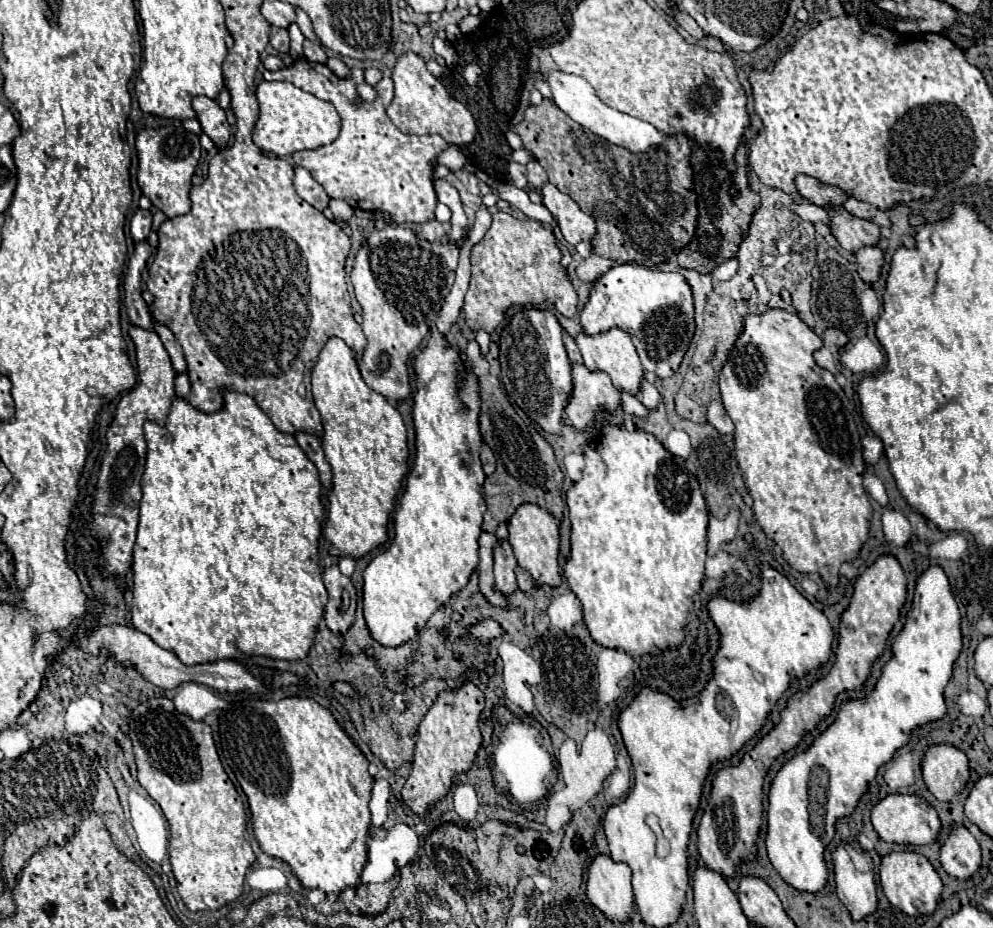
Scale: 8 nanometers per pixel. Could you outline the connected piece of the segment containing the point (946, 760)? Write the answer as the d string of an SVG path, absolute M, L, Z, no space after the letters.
M931 744L923 754L921 772L931 794L941 802L949 802L969 780L967 756L951 744Z

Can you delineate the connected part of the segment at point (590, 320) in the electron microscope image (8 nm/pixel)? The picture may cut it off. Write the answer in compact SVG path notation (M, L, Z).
M637 262L613 266L595 282L595 292L581 312L581 326L587 334L605 332L611 326L623 328L631 336L645 372L669 378L677 372L695 334L695 306L689 280L681 272L663 272Z

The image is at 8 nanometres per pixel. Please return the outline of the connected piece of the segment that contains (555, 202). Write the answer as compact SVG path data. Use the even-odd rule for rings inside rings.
M543 184L543 206L555 216L559 222L559 228L563 232L563 238L569 244L579 244L583 240L595 238L595 220L581 212L581 208L563 192L559 192L553 184Z

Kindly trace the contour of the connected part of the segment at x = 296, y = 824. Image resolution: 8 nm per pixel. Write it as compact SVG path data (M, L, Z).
M245 694L245 696L235 696L231 702L229 702L229 708L227 710L221 710L219 714L219 740L221 740L221 750L223 750L223 756L229 764L229 768L233 770L237 782L241 784L247 800L249 800L249 808L251 808L251 820L253 820L253 832L255 832L255 838L261 846L261 850L269 856L275 856L275 858L281 858L285 860L293 872L297 874L299 882L305 886L305 888L321 888L323 892L343 892L347 886L359 886L361 880L361 870L367 862L367 832L371 828L371 814L369 814L369 798L371 798L371 788L373 788L373 778L369 776L367 772L367 758L361 754L361 750L353 744L353 740L345 734L345 730L337 724L337 720L333 718L333 714L329 710L325 710L323 706L319 706L319 712L321 716L317 718L317 702L313 698L302 697L287 697L279 701L263 700L263 698L253 698L251 694Z

